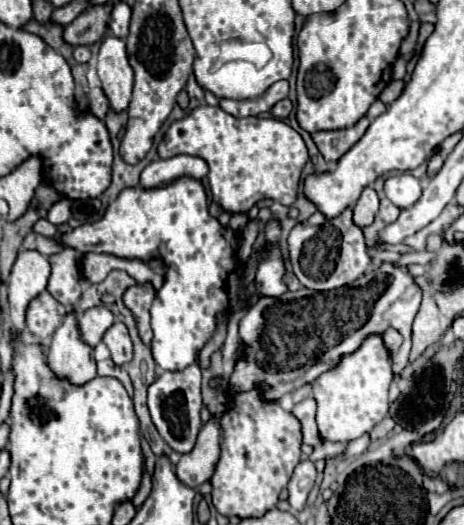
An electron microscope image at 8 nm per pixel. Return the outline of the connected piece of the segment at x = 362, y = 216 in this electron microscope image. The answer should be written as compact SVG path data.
M365 189L357 201L357 205L353 207L353 223L357 227L367 227L373 223L375 213L379 211L379 197L373 189Z

